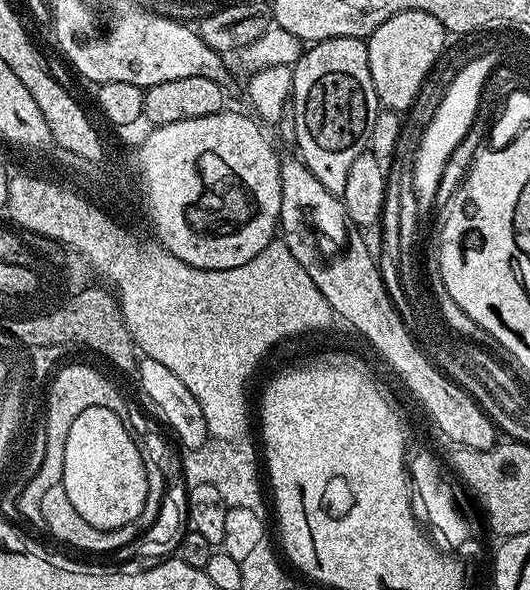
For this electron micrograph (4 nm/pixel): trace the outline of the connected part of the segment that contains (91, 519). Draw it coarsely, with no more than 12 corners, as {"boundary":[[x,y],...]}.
{"boundary":[[85,408],[61,485],[85,524],[142,519],[149,467],[128,423]]}

